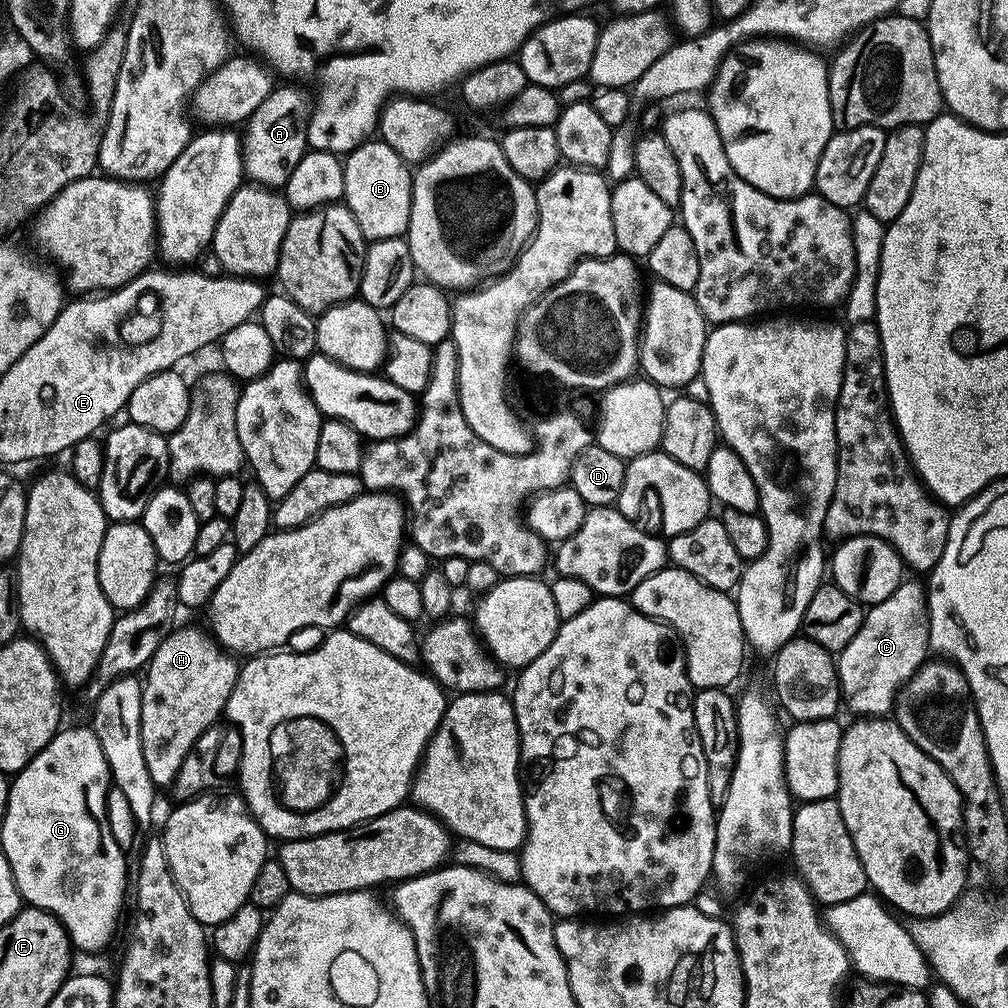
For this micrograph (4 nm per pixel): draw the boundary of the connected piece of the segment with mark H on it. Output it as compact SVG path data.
M179 628L171 631L158 646L146 667L148 681L145 679L142 684L142 754L146 758L146 770L150 770L150 778L160 790L172 785L186 754L190 754L200 735L219 721L216 719L227 709L238 679L238 664L232 661L235 659L207 631Z

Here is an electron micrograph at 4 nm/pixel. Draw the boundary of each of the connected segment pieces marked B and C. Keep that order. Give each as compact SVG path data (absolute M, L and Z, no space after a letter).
M369 138L343 157L343 203L354 214L365 241L403 237L408 231L412 205L413 169L384 140Z
M916 578L903 584L886 598L886 602L871 605L864 621L838 654L836 673L840 679L840 694L846 708L860 718L884 718L893 711L902 689L917 670L929 659L928 593Z

